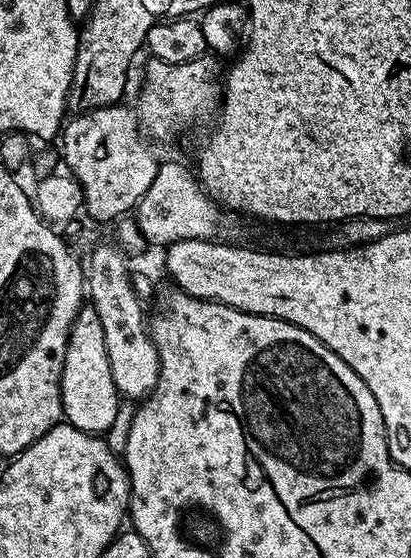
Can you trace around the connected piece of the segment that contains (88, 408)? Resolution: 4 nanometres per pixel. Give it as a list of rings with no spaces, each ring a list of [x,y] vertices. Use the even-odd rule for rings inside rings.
[[[90,305],[79,308],[79,316],[71,327],[71,338],[67,340],[67,352],[63,358],[59,388],[66,422],[73,424],[77,429],[92,433],[106,433],[113,425],[121,396],[113,381],[101,321],[94,307]]]

